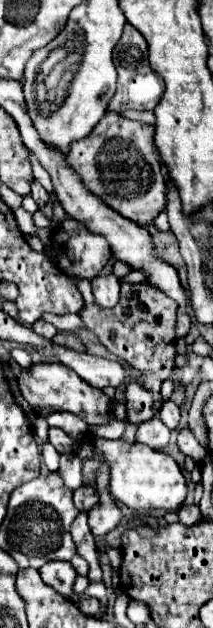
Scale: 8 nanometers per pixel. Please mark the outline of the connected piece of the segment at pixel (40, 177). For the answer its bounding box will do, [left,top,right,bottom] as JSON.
[29,152,54,194]

